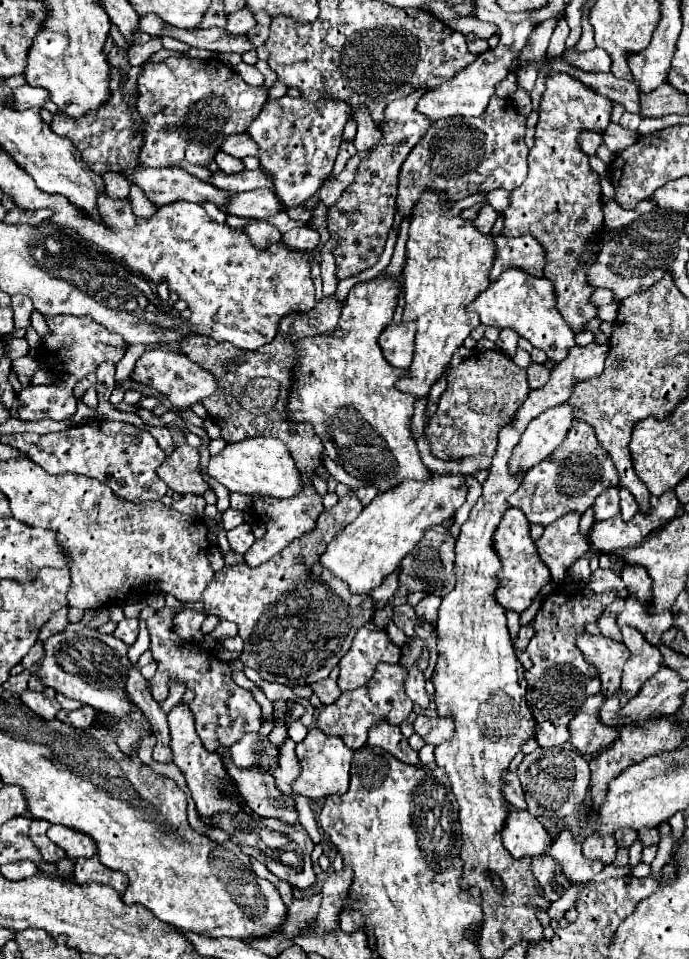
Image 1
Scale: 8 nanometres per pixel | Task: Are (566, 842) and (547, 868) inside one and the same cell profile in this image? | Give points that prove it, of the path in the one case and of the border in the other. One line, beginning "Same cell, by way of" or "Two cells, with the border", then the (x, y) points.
Two cells, with the border (548, 852), (552, 856), (554, 856), (559, 865), (562, 865), (563, 873), (566, 875), (566, 878), (569, 878), (571, 880), (571, 885)

